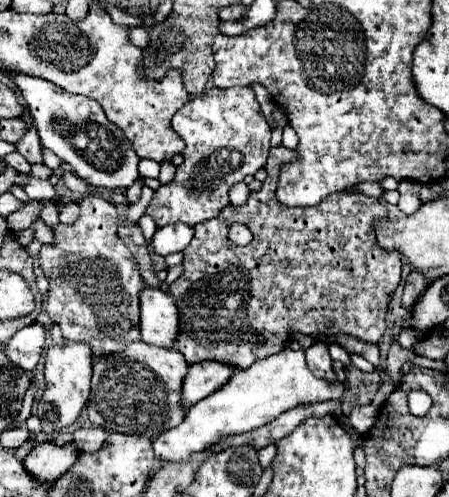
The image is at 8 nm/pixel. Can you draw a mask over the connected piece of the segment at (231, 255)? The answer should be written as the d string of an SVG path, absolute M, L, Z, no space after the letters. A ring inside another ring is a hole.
M283 145L271 147L265 165L267 181L261 191L251 193L249 205L227 205L219 217L193 227L193 241L183 251L183 275L169 287L169 295L173 295L179 311L175 349L185 355L189 365L219 361L235 369L247 369L255 361L283 351L293 329L303 335L345 333L367 343L377 343L387 331L387 299L391 299L401 283L401 259L397 259L397 255L385 255L373 235L373 219L387 217L385 207L379 199L359 191L329 195L329 199L317 207L285 207L277 203L277 179L271 177L279 175L285 159L293 159L291 151L293 149ZM235 221L245 223L253 233L253 241L245 247L235 247L227 239L227 229Z

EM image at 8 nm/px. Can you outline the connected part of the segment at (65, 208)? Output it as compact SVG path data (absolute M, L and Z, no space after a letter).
M67 203L67 205L61 205L61 211L59 211L59 221L61 223L73 223L73 219L77 219L77 203Z

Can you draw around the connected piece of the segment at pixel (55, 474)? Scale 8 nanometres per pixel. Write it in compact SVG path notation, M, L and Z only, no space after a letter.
M51 441L39 443L31 449L31 453L23 459L25 469L37 479L47 479L55 481L59 479L79 457L79 447L77 443L67 443L67 445L55 445Z

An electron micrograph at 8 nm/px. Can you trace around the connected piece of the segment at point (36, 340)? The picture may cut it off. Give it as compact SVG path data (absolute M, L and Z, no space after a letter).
M33 323L23 327L19 333L11 337L11 341L7 343L5 355L15 367L31 373L39 363L43 345L45 345L45 327Z

